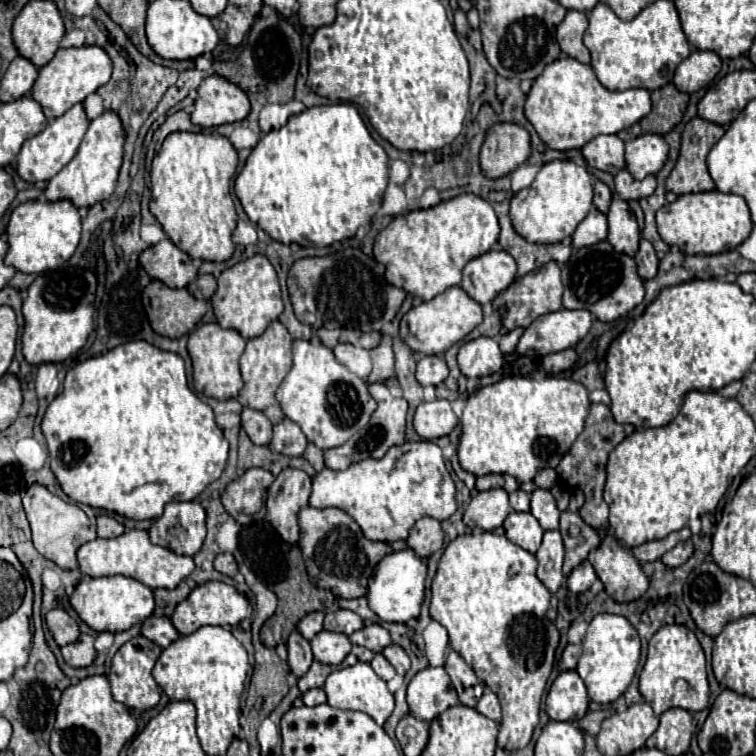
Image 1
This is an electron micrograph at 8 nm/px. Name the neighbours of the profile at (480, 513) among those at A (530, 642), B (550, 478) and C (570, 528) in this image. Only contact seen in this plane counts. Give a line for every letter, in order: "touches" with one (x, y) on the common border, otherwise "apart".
A: touches (484, 530)
B: apart
C: apart

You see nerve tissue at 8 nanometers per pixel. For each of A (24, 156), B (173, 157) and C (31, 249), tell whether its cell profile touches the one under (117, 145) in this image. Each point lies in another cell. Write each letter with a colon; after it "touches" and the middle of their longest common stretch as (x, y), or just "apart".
A: touches (74, 154)
B: apart
C: touches (62, 198)

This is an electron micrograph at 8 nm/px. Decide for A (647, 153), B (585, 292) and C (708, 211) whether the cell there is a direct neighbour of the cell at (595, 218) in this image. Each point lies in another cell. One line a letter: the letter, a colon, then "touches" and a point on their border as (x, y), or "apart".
A: apart
B: touches (590, 244)
C: apart

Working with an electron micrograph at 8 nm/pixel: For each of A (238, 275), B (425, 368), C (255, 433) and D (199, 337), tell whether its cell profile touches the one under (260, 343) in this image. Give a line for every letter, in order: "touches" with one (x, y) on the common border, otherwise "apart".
A: touches (263, 331)
B: apart
C: touches (261, 412)
D: touches (240, 370)

